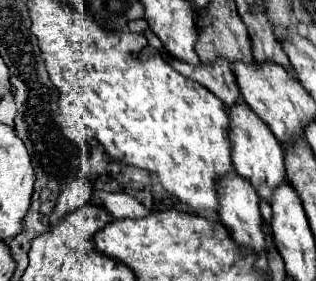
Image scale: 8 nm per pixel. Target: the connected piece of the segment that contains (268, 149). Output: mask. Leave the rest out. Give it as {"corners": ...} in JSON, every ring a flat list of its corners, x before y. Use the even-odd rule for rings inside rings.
{"corners":[[241,102,237,110,229,110,229,106,225,106,225,112,229,114,229,140,233,142,233,168,253,184,259,198,269,202,273,190,285,180,283,146,277,142,277,138,273,138,269,126,265,126,265,122,261,122,261,118,257,118,257,114,245,106,245,102]]}

